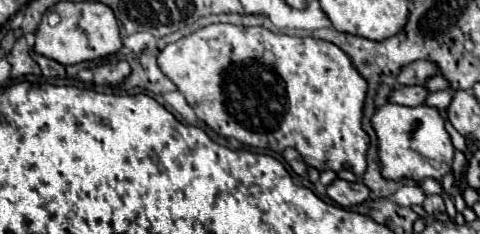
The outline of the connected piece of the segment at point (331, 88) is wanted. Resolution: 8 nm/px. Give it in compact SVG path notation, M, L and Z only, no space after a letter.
M211 24L205 26L203 30L193 32L191 36L179 38L173 44L167 44L161 52L159 52L159 68L163 70L163 74L177 86L177 90L187 98L189 106L195 110L197 118L203 120L211 130L215 130L219 136L227 136L227 138L235 138L243 144L249 144L253 148L263 148L263 150L273 150L273 152L283 152L285 148L295 148L307 166L313 166L317 170L325 170L331 168L335 172L339 172L341 168L351 170L355 176L361 176L367 168L365 162L365 154L367 154L367 146L369 146L369 138L361 128L361 116L363 116L363 102L365 102L365 94L367 94L367 82L365 78L355 70L355 66L351 66L351 60L347 58L347 54L343 54L343 50L339 50L337 46L331 46L331 42L323 42L323 40L315 40L311 36L299 38L299 36L287 36L287 34L275 34L267 28L261 26L233 26L233 24Z

